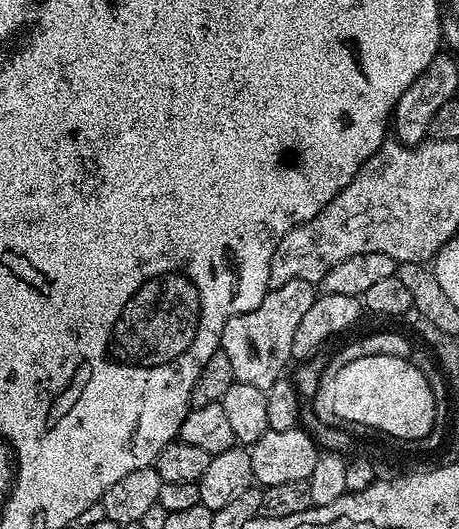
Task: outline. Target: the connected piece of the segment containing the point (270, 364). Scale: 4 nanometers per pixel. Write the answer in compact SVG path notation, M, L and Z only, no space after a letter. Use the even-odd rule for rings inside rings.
M284 281L284 285L271 287L264 301L248 313L240 313L228 321L222 330L220 350L228 353L235 380L244 385L256 385L256 389L268 390L277 379L283 378L286 362L292 359L292 340L304 313L316 298L315 284L308 281Z

